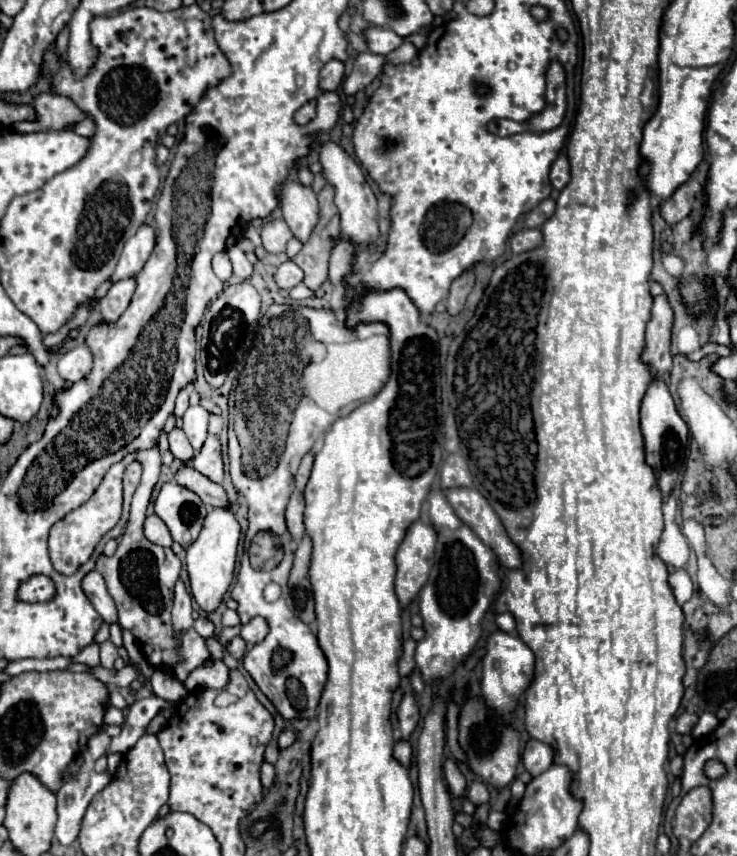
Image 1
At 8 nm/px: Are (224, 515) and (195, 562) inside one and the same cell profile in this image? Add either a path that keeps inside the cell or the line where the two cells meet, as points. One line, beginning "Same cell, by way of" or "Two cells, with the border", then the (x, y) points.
Same cell, by way of (219, 552)

